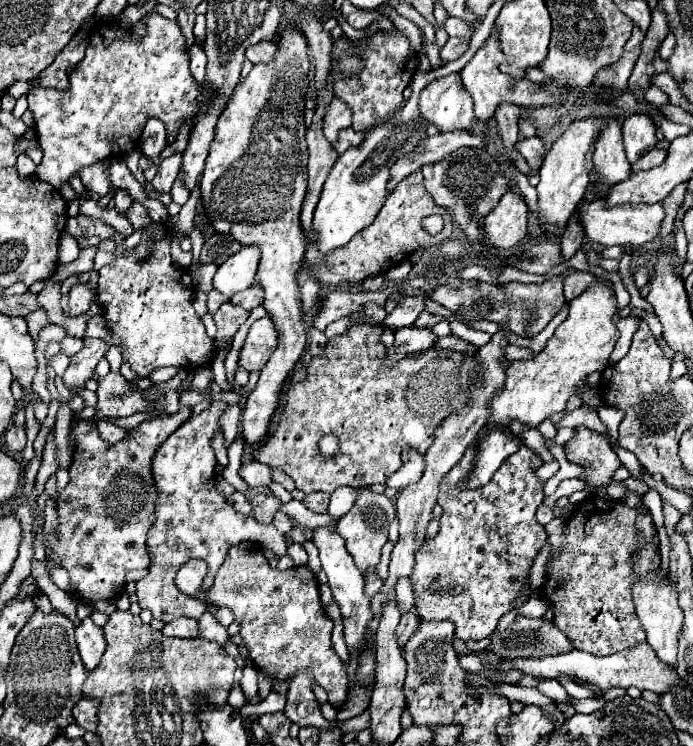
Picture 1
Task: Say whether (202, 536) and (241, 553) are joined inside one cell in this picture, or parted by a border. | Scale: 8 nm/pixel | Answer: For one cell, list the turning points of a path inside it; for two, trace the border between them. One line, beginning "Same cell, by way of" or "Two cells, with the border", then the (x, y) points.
Two cells, with the border (216, 572), (221, 568), (224, 560), (226, 560), (230, 548), (236, 544), (241, 544), (243, 541), (254, 541), (261, 544), (261, 547), (264, 549)

